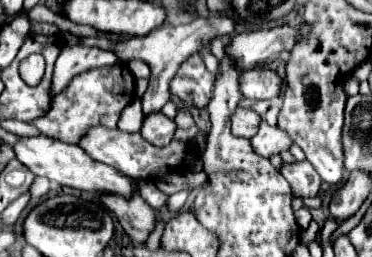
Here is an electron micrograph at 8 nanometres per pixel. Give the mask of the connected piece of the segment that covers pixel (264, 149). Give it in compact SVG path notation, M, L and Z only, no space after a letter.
M266 122L260 124L258 134L250 142L252 142L254 152L264 158L282 154L284 150L288 150L292 146L292 140L288 138L288 134L284 134L284 130L280 130L278 126L268 126Z

